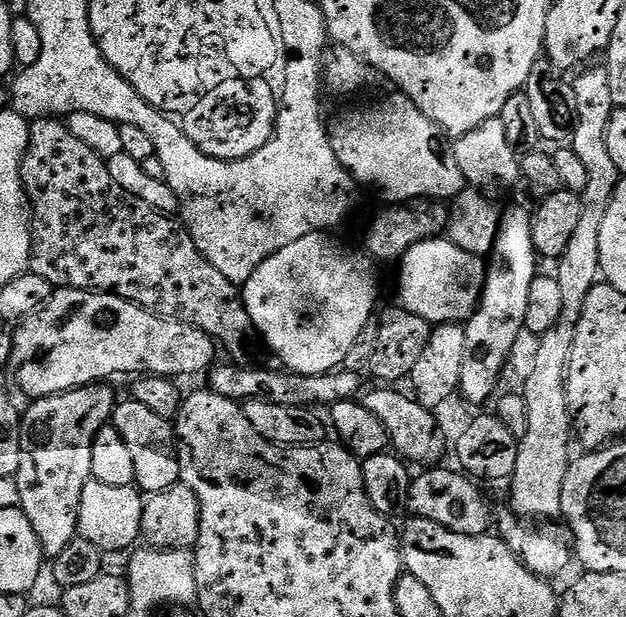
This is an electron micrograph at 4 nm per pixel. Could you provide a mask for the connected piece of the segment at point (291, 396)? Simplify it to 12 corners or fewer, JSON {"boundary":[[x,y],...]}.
{"boundary":[[212,367],[210,390],[236,401],[327,409],[364,390],[358,371],[296,375]]}

